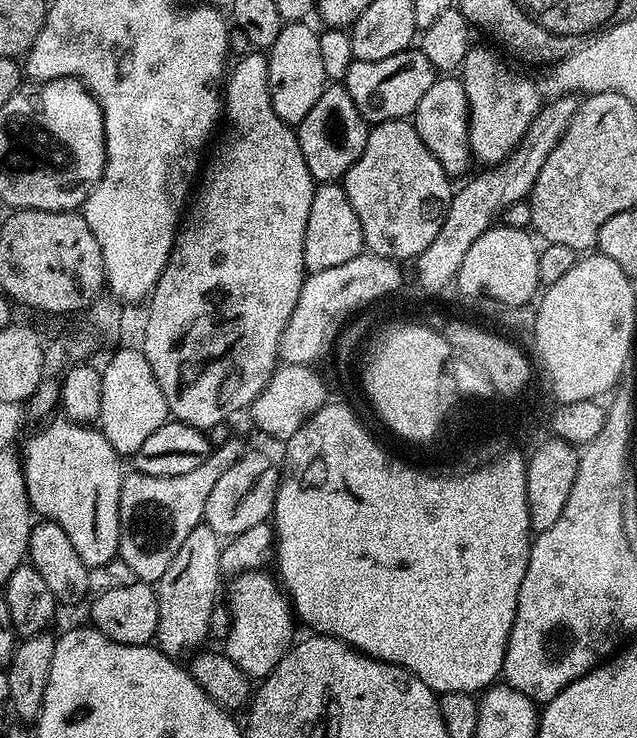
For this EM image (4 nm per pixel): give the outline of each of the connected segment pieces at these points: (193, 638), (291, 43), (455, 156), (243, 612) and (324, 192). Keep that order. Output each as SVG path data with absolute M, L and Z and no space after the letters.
M201 522L198 526L194 526L194 530L190 530L190 534L186 534L178 554L174 554L174 562L170 562L170 566L166 566L166 574L162 574L162 578L155 585L156 601L158 602L158 626L154 640L160 651L165 652L168 656L180 658L183 652L195 653L203 645L200 643L209 639L210 613L214 611L214 606L218 603L219 596L216 595L219 592L221 595L222 592L222 584L220 588L220 578L222 579L221 547L221 536L214 530L210 530L208 524Z
M288 22L283 25L274 38L271 48L267 49L268 89L274 114L282 122L298 126L306 114L314 107L314 102L322 98L324 89L329 83L326 70L322 70L322 58L318 47L320 32L312 29L308 22Z
M444 74L436 79L434 86L426 90L422 102L418 102L414 113L414 123L418 138L426 142L426 150L442 162L442 170L450 178L457 178L473 163L472 147L468 141L468 103L464 84L452 74Z
M264 570L243 572L231 581L233 584L229 588L228 585L226 588L226 596L228 592L226 603L232 615L232 625L227 640L223 641L222 651L225 656L231 658L236 669L245 672L249 678L263 678L270 675L274 666L278 666L280 659L288 653L288 649L294 643L294 635L292 636L294 613L291 603L282 591L277 577L267 576L266 572Z
M320 182L314 190L314 202L310 202L310 218L306 222L306 238L304 239L304 266L309 273L318 270L330 270L334 266L342 266L342 262L350 262L350 258L359 256L365 251L362 226L358 222L358 214L354 214L354 206L350 206L350 198L343 187L336 182Z

